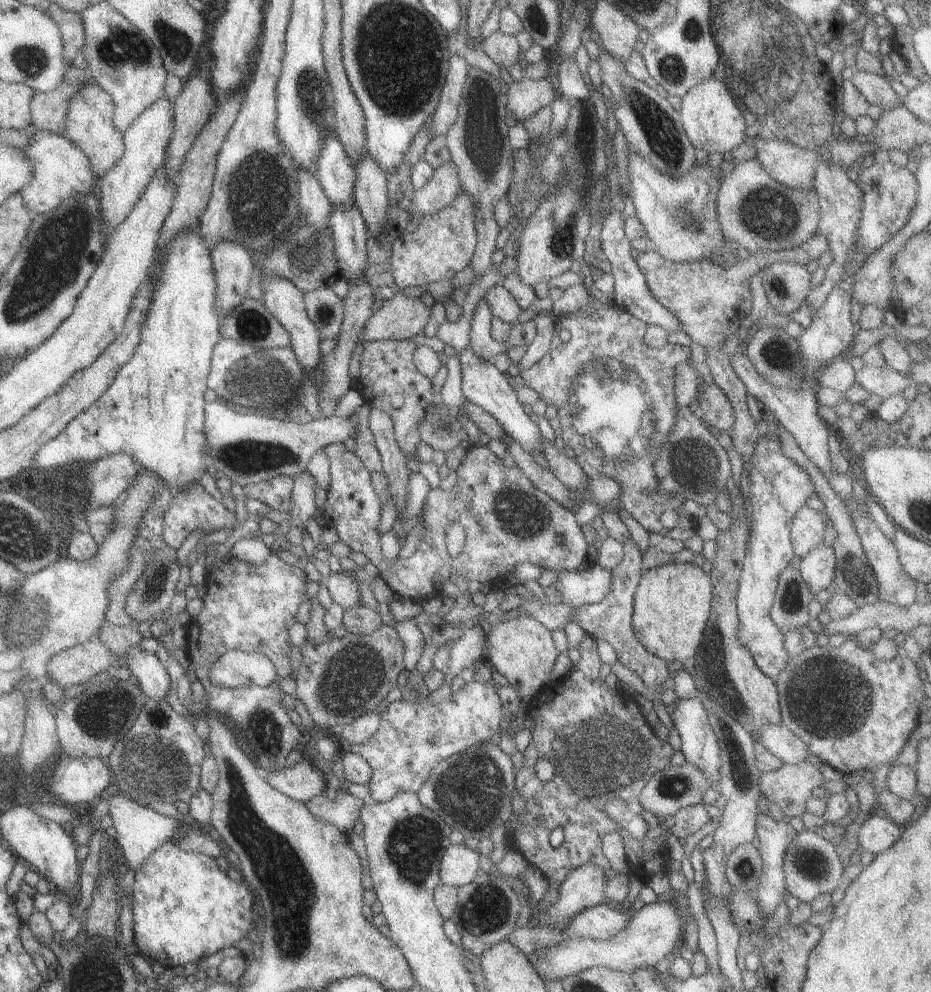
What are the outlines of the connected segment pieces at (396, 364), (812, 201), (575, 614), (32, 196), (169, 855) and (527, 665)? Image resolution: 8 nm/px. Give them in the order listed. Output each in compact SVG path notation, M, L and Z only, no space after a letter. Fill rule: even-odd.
M410 339L373 341L359 351L360 376L356 381L372 392L374 398L368 398L368 405L390 416L394 439L404 455L415 454L421 442L419 425L437 399L432 392L432 380L423 376L414 365L413 355L417 347Z
M757 160L740 161L730 174L721 177L716 202L718 224L724 240L736 247L745 248L750 253L781 251L800 246L802 242L806 242L817 233L820 218L818 208L820 206L814 190L798 190L798 188L788 188L780 184L768 176Z
M633 539L623 543L624 556L622 561L612 568L610 591L602 600L593 604L581 605L571 613L572 622L586 631L594 641L608 642L616 652L617 659L624 666L635 672L648 688L660 687L669 678L668 662L650 654L636 639L632 629L633 597L641 580L641 552Z
M38 129L22 152L33 169L33 176L29 184L26 184L17 194L22 198L25 208L29 209L30 212L35 214L48 213L57 208L66 198L70 198L77 193L90 193L92 186L98 184L98 178L93 174L88 158L63 135Z
M166 842L154 850L136 871L130 900L134 913L134 942L138 945L141 960L158 963L168 971L205 960L221 949L233 946L254 928L252 919L253 894L243 882L233 882L220 871L214 858L181 850L177 844Z
M521 615L518 618L508 620L508 622L495 624L486 636L485 660L494 672L499 673L508 680L509 685L516 689L522 701L526 704L529 704L532 696L539 693L541 687L551 682L550 674L558 655L551 631L527 615Z

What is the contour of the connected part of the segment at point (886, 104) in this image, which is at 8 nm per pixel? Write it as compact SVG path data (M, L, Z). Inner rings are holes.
M856 70L854 72L851 79L852 84L856 86L869 105L874 104L885 111L903 104L902 98L891 86L890 78L871 72Z

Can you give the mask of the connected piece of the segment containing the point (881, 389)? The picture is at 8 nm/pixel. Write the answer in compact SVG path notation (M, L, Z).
M862 365L855 372L855 381L863 386L870 395L876 394L885 399L894 394L903 394L904 390L910 386L911 378L888 366L878 368L877 366Z

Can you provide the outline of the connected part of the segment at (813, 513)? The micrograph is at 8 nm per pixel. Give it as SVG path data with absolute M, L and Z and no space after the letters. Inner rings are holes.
M807 505L802 506L790 522L793 554L804 558L810 550L822 544L827 525L826 515L823 512L811 509Z

